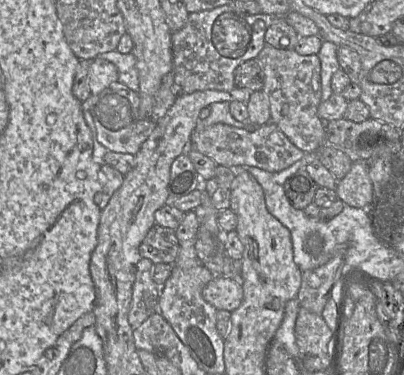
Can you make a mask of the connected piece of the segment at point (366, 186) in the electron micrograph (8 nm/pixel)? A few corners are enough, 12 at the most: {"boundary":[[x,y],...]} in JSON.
{"boundary":[[368,160],[337,182],[338,199],[368,208],[374,199]]}

